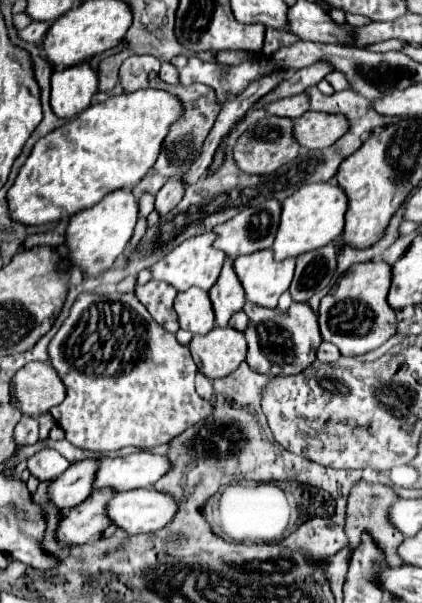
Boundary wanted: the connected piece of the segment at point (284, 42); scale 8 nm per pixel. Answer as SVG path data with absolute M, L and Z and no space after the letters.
M267 28L265 32L265 46L261 50L261 54L265 56L271 56L275 50L279 50L281 46L291 46L295 44L299 38L289 32L287 28Z

